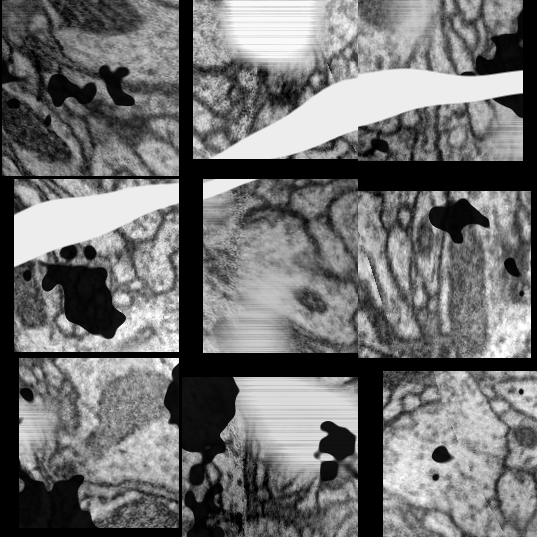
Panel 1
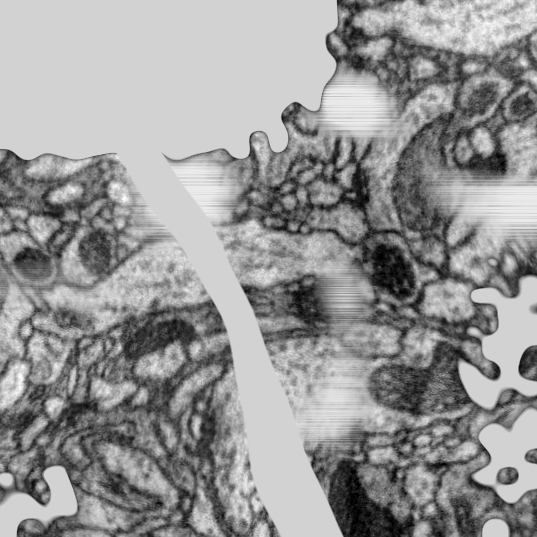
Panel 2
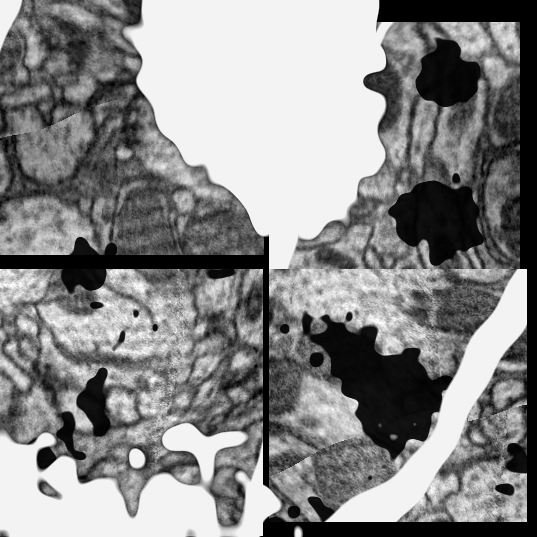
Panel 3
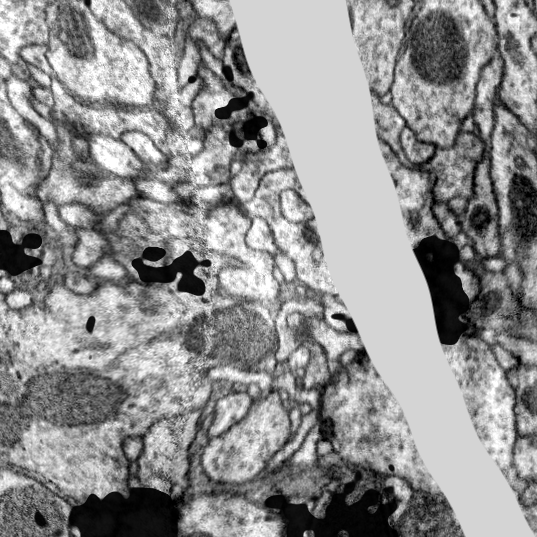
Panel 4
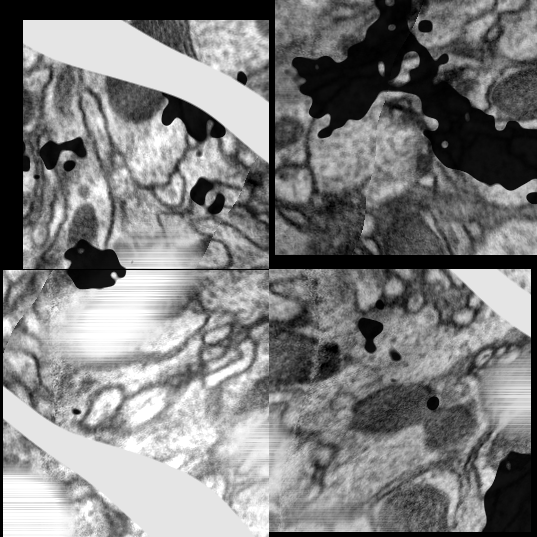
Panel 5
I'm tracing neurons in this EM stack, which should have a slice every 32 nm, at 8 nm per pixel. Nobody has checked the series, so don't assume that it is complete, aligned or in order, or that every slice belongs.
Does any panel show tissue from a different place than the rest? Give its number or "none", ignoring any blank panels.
2

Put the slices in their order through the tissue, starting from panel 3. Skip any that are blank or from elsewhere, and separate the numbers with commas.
3, 5, 4, 1

